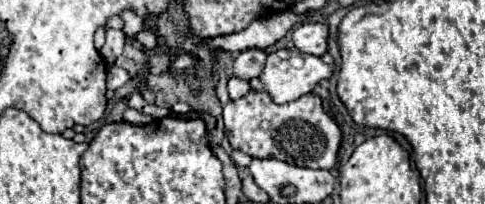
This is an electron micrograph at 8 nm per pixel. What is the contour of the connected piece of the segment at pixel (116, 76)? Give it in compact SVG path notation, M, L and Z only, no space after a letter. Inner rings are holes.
M115 64L107 69L106 86L108 90L116 90L130 80L129 74Z

